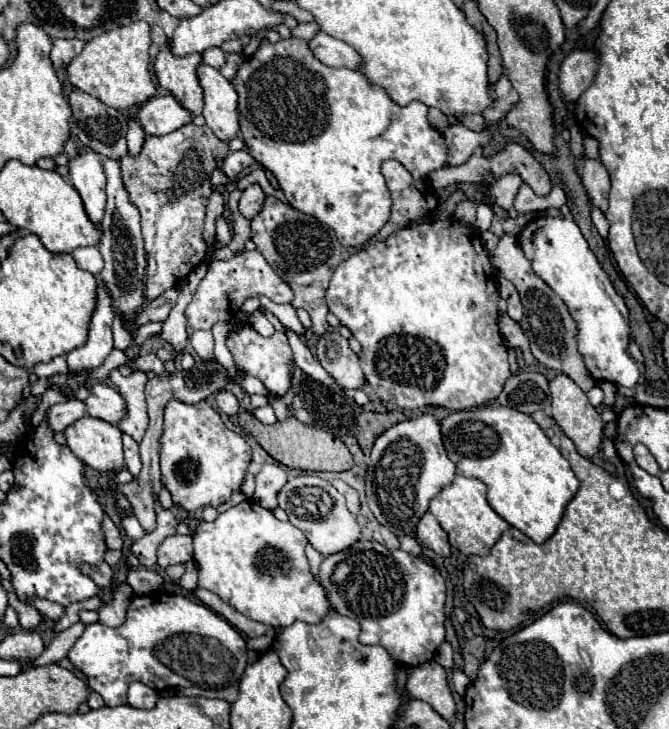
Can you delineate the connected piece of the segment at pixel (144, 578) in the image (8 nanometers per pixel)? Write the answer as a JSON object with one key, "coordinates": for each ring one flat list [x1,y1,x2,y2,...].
{"coordinates":[[131,569,127,573,127,583,137,595,145,595,149,591,155,591,163,583,163,579,149,569]]}

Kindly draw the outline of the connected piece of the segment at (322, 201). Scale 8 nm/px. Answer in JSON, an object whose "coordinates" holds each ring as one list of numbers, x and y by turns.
{"coordinates":[[289,37,279,43,263,41,261,47,243,61,231,85,239,95,237,115,249,155,275,175,291,207,329,225,345,247,367,243,389,219,391,197,381,175,383,161,399,161,415,179,425,179,431,171,447,163,445,141,441,147,441,133,435,133,429,125,427,107,423,103,413,101,407,107,395,105,383,89,369,85,359,71,323,65,313,57,303,39]]}

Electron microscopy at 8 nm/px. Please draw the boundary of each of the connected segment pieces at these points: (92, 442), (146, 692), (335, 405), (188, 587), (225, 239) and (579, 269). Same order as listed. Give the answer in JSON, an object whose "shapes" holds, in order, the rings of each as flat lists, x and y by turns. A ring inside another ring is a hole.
{"shapes":[[[81,417,65,429,67,447,87,465,97,471,121,469,123,449,121,449,121,431,101,419]],[[131,683,129,685,129,705,137,709,153,709,157,703,157,691,143,685,143,683]],[[307,377,301,381,301,391,299,391,299,397,303,401,303,407,311,413,313,421,317,427,323,427,327,431,331,431,333,435,341,437,341,435,347,435,347,433,353,433,355,439,359,441,361,449,365,455,369,455,371,451,371,445,375,441,375,437,379,433,383,433,383,429,389,429,391,425,399,423,399,421,405,421,405,413,403,411,391,411,391,413,385,413,385,415,377,415,377,413,367,413,363,411,351,397,347,397,343,391,339,389,329,389,325,387,323,383]],[[191,563,189,567,187,567,187,571,185,571,185,575,183,575,183,579,181,579,181,587,185,589,185,591,195,591,199,585,197,585,197,567]],[[217,217,215,219,215,225,217,225,217,241,221,245,227,245,231,241,231,233,229,233,229,223,225,221,225,217]],[[543,217,543,219,535,219,531,221,519,235,519,245,525,253,527,259,531,259,533,271,545,279,545,283,563,299,563,303,569,309,571,319,577,325,577,349,583,357,585,367,589,369,591,377,597,381,611,381,615,385,621,387,635,387,637,379,639,379,639,369,633,361,633,357,629,357,627,353,627,343,629,343,629,311,623,303,623,299,615,293,607,273,601,269,597,257,593,255,593,251,589,249,581,229,577,227,577,223,569,217]]]}

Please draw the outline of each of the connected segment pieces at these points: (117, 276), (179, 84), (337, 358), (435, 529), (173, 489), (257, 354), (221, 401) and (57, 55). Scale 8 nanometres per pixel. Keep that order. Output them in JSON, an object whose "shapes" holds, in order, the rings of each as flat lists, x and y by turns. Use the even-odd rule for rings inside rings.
{"shapes":[[[103,159,103,169,107,175,107,209,105,209,105,217,101,221,103,235,101,235,101,241,97,247,103,255,105,267,99,277,113,297,113,307,119,309,123,317,133,317,135,309,145,303,143,277,145,277,145,267,147,267,147,255,143,249,139,209,129,201,129,193,121,179,119,163,111,161,111,159]],[[163,47,153,63,159,87,171,93,193,117,201,115,203,109,203,89,195,75,199,63,199,53,187,57,173,57,169,47]],[[337,331,321,335,317,341,317,359,343,389,363,389,365,377,359,367,359,357]],[[427,511,427,513,421,517,421,521,417,523,415,535,417,535,417,539,419,539,425,547,433,549,435,553,439,553,439,555,443,555,443,557,447,557,447,555,451,553,451,551,449,551,447,533,441,529,441,525,437,523,437,519,435,519,429,511]],[[171,399,165,407,161,443,161,483,173,497,173,503,185,511,219,507,229,503,233,491,243,483,251,463,251,447,235,431,227,429,219,413,205,401,195,405]],[[247,323,243,325,243,329,227,337,227,347,231,349,235,357,235,365,241,373,261,379,267,385,267,389,277,395,285,395,289,391,289,363,293,361,293,357,287,345,287,337,283,333,275,333,273,337,265,339]],[[221,391,221,393,217,395,217,407,219,407,225,415,235,415,239,403,237,403,237,399,233,397,233,393]],[[55,39,53,51,51,51,51,61,55,69,59,69,61,65,67,65,73,57,81,53,83,47,85,47,85,41,81,39]]]}

